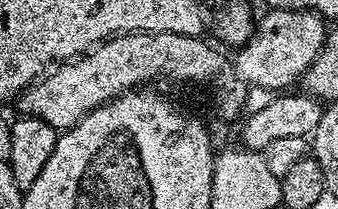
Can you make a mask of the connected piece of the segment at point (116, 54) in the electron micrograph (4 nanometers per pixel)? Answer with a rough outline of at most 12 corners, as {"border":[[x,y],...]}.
{"border":[[120,33],[16,98],[65,131],[114,98],[171,77],[244,113],[248,86],[202,37]]}

